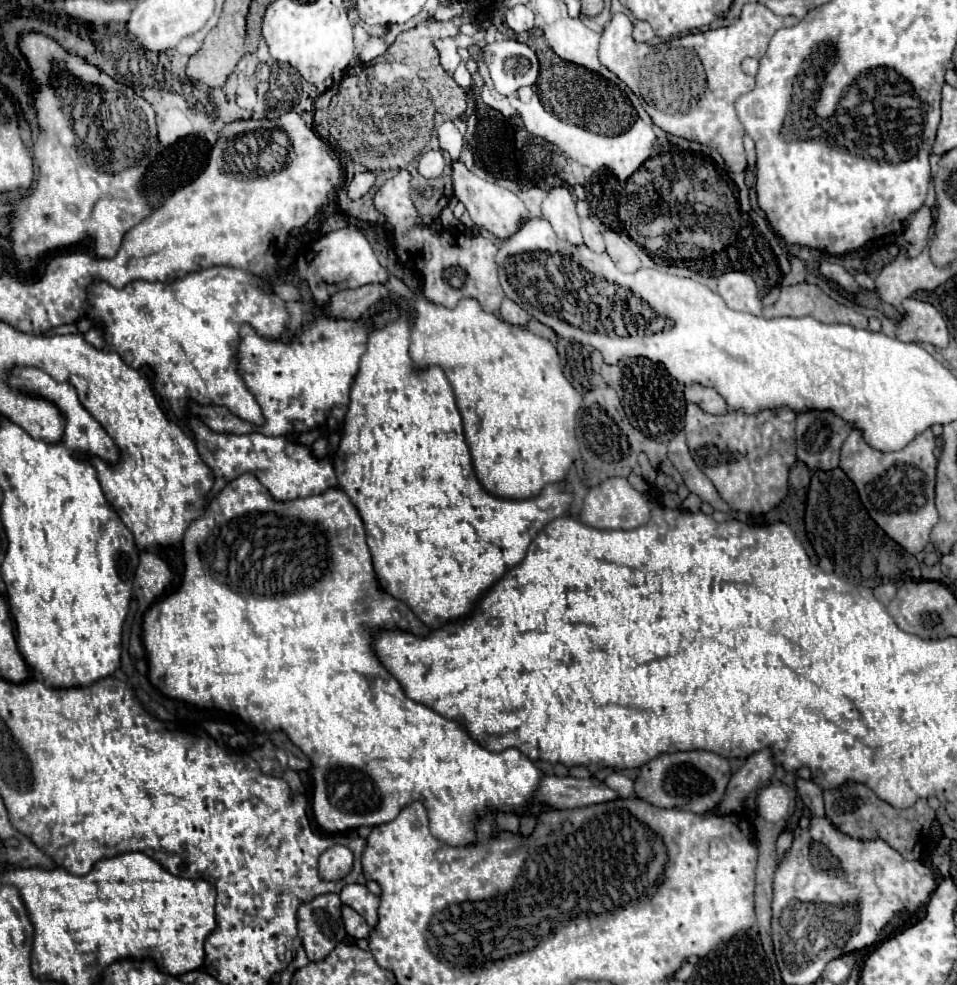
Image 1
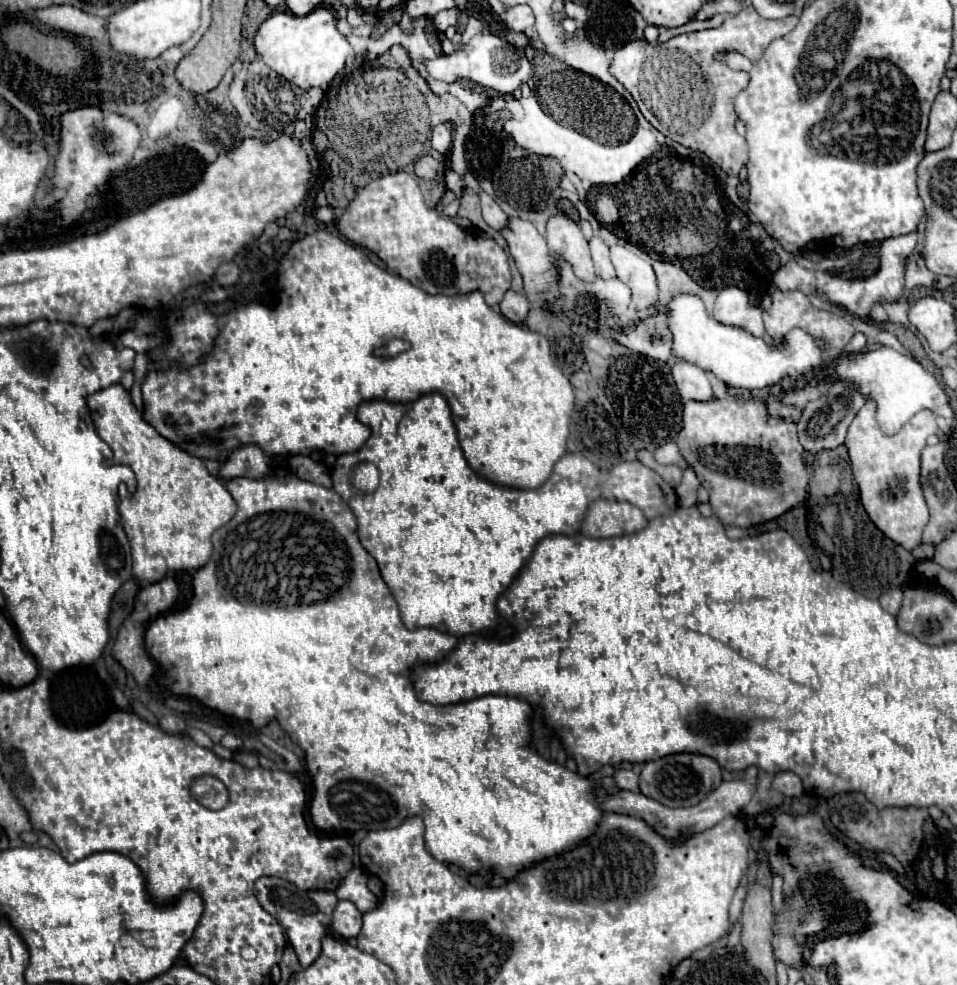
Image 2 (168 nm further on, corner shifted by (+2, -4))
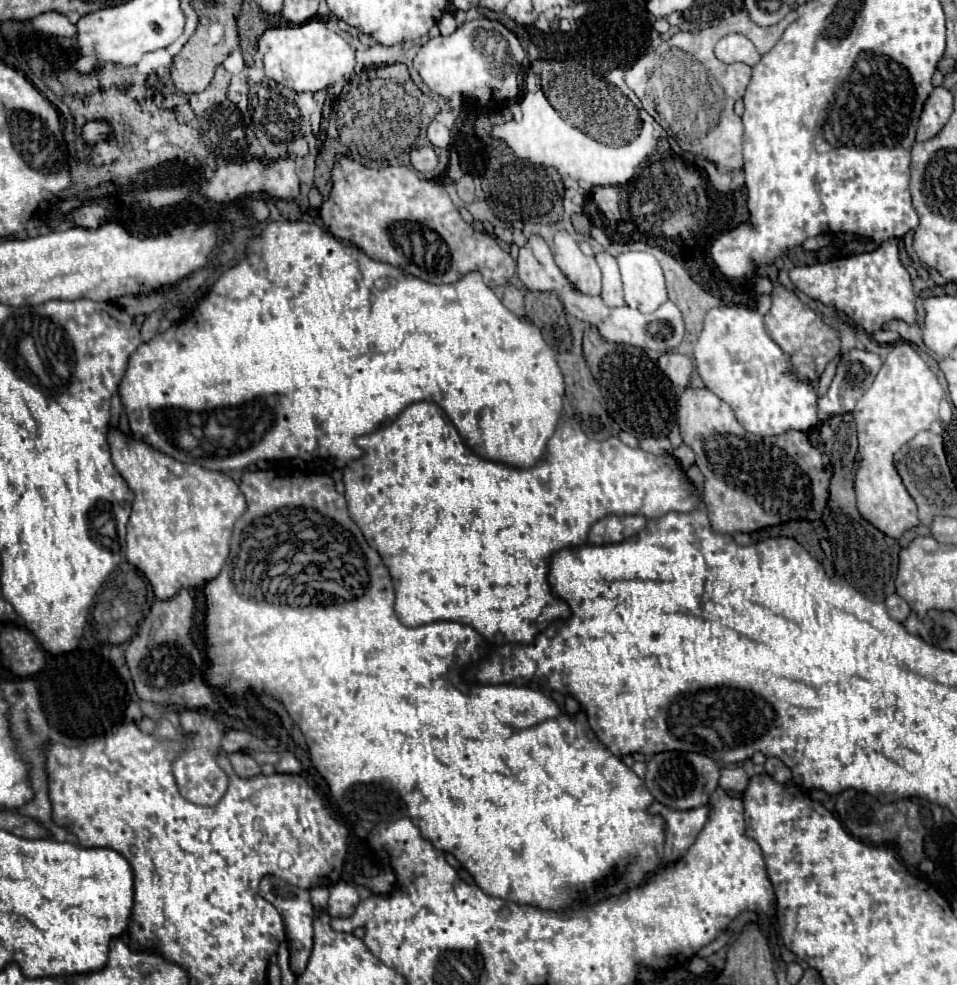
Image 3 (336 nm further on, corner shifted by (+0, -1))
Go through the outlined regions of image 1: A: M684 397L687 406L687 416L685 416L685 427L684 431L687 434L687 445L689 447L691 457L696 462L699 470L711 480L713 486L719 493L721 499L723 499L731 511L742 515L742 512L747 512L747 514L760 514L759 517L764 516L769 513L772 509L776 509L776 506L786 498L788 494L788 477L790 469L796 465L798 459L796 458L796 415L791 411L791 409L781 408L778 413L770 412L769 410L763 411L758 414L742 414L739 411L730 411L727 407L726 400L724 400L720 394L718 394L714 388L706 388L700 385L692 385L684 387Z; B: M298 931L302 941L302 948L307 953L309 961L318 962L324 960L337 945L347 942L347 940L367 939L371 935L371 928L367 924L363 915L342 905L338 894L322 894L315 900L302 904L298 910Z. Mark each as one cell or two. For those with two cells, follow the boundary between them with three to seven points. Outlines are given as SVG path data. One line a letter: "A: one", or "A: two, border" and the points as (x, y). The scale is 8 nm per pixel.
A: two, border (686, 403), (692, 402), (704, 412), (715, 415), (722, 415), (729, 411)
B: two, border (342, 905), (342, 921), (344, 930), (349, 938)

